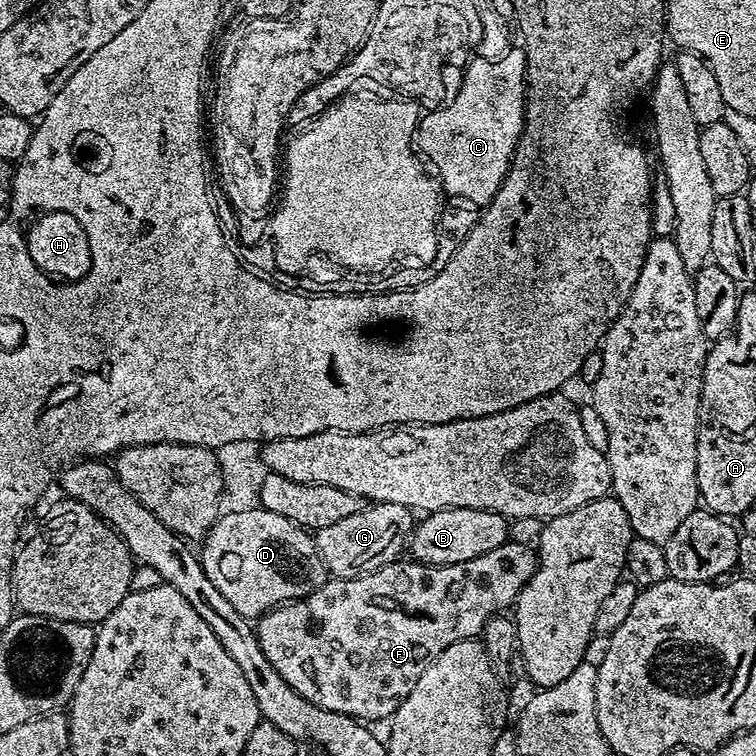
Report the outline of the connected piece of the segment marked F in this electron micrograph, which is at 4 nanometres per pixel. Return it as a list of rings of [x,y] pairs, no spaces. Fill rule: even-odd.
[[[508,541],[508,543],[498,546],[498,550],[490,550],[490,554],[470,558],[470,562],[461,564],[418,564],[411,558],[398,558],[393,564],[382,566],[377,572],[368,572],[365,576],[355,576],[349,580],[328,578],[325,579],[322,587],[311,592],[310,595],[302,597],[301,600],[293,600],[291,604],[280,604],[259,617],[254,624],[258,646],[262,646],[262,654],[266,654],[266,658],[270,658],[270,666],[274,666],[274,670],[278,670],[278,674],[282,674],[284,681],[297,694],[314,702],[314,706],[322,706],[331,712],[354,716],[361,722],[387,721],[398,710],[400,701],[407,698],[410,690],[414,690],[414,682],[418,682],[418,678],[422,678],[426,666],[430,666],[430,662],[434,662],[434,658],[438,658],[438,654],[442,654],[442,650],[454,646],[454,642],[479,637],[489,617],[503,613],[515,605],[516,595],[524,589],[526,582],[532,577],[537,559],[537,553],[529,545]]]

